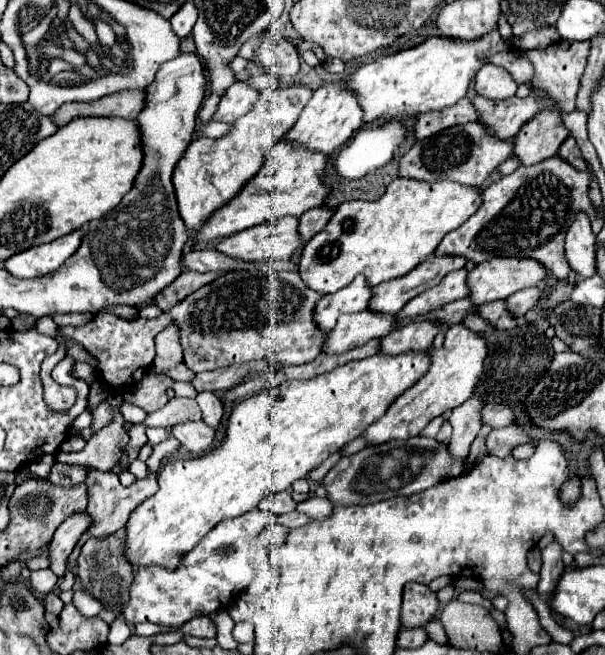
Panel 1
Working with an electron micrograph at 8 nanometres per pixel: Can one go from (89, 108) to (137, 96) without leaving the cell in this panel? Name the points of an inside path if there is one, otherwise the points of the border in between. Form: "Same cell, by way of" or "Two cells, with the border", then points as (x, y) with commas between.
Same cell, by way of (113, 101)

